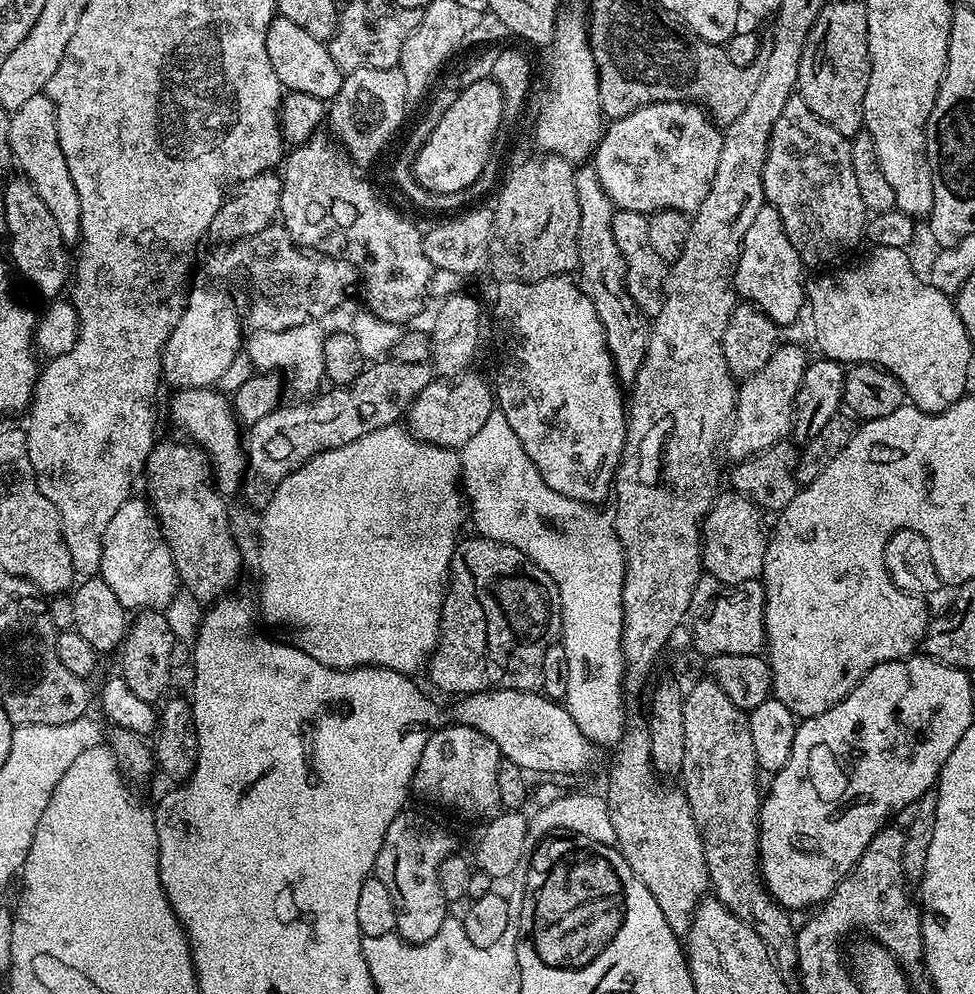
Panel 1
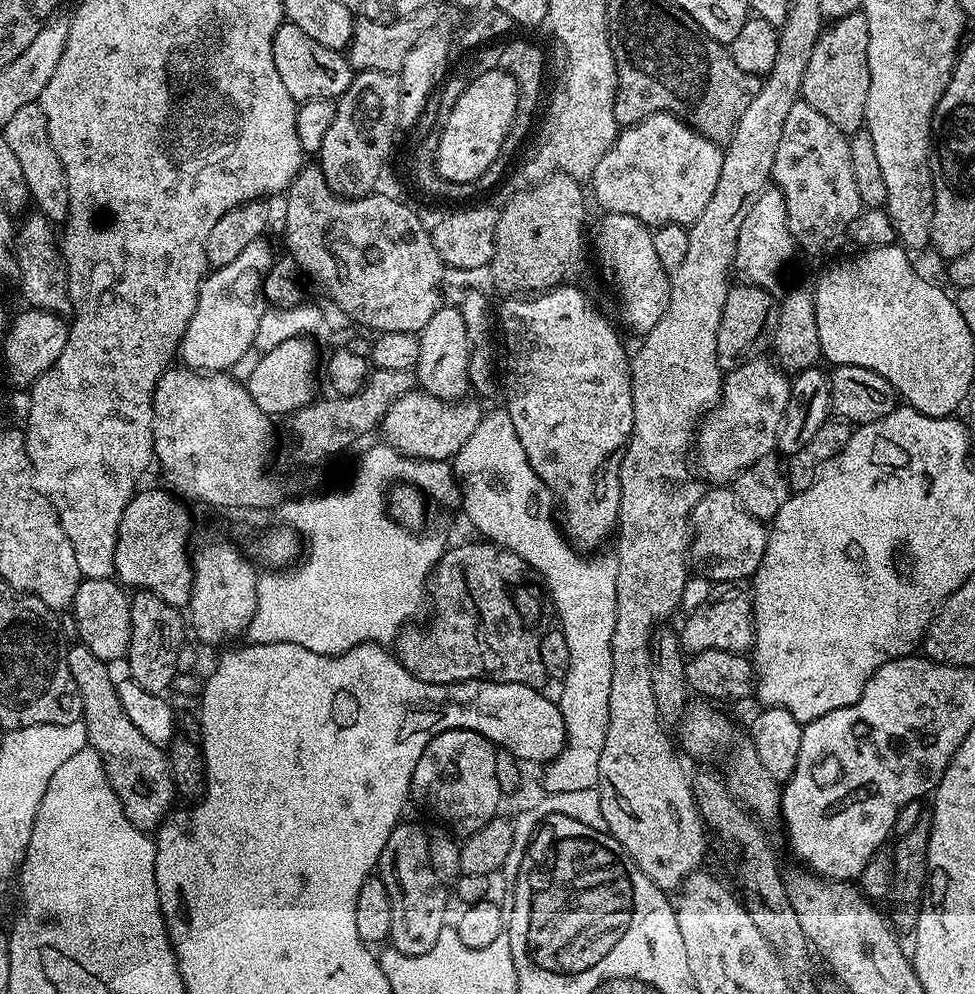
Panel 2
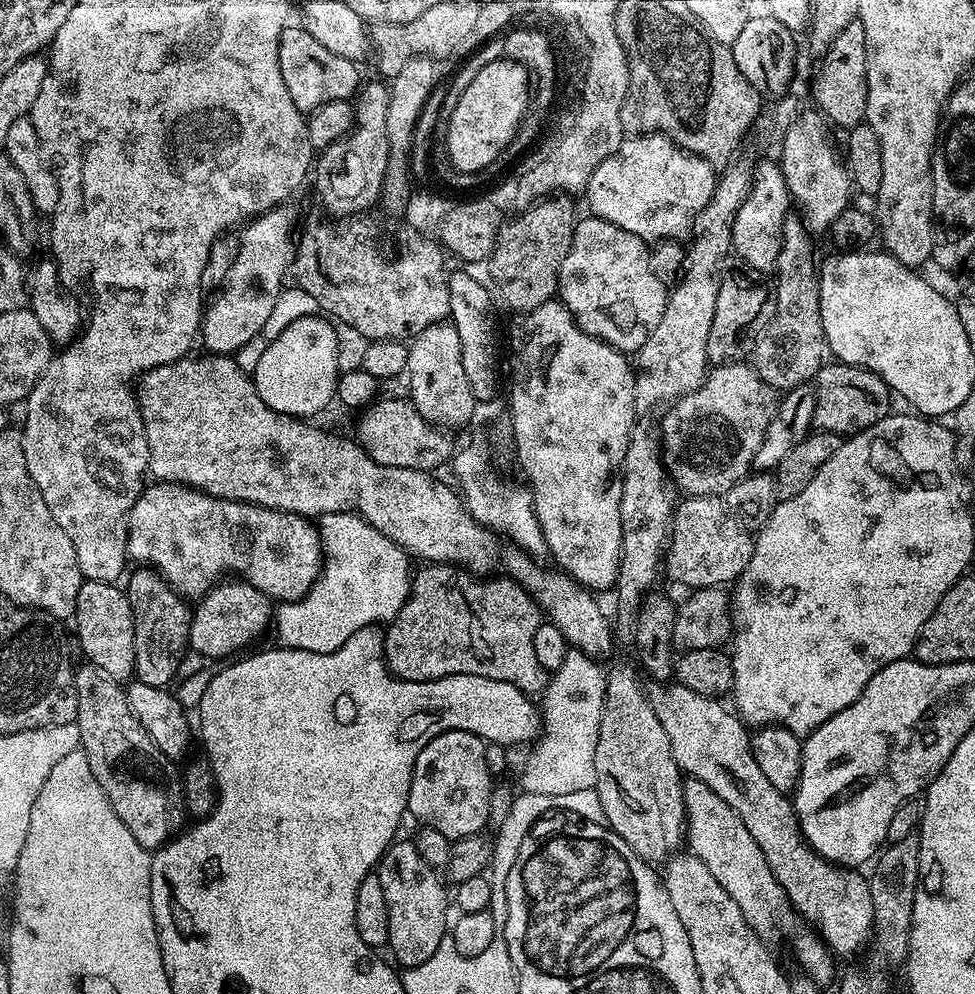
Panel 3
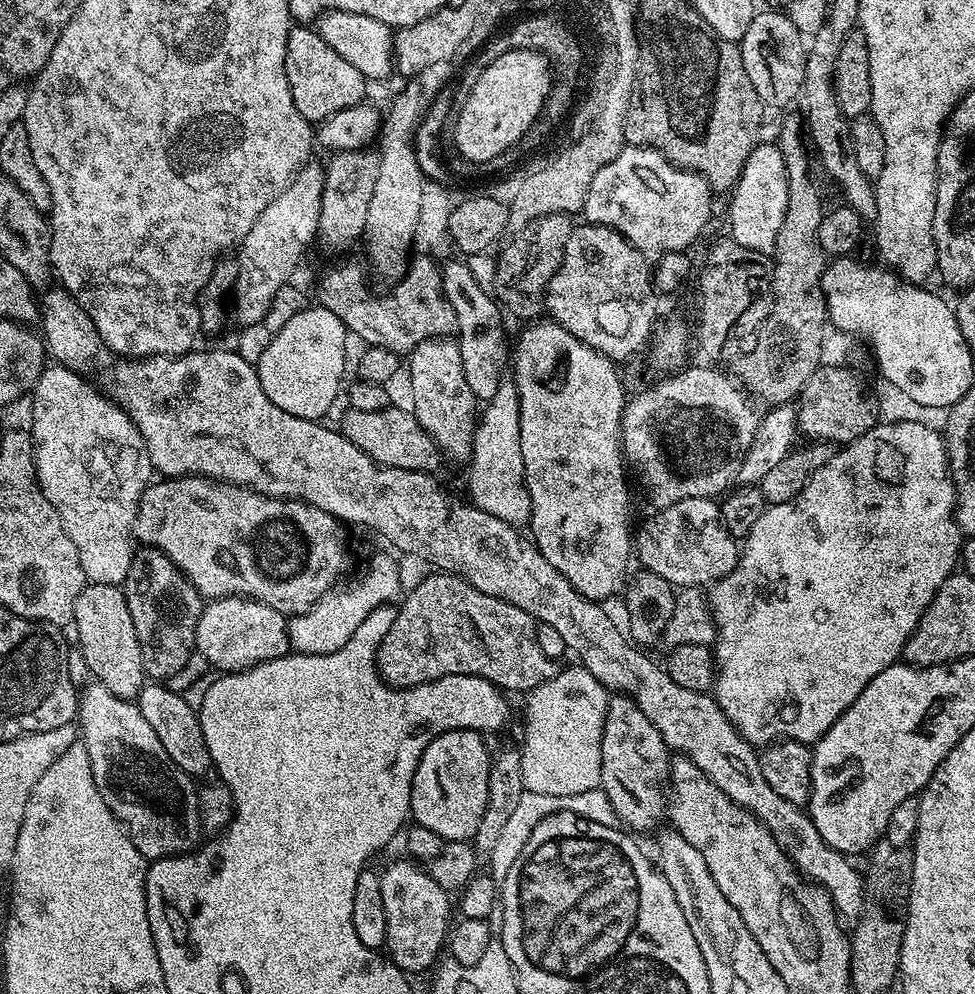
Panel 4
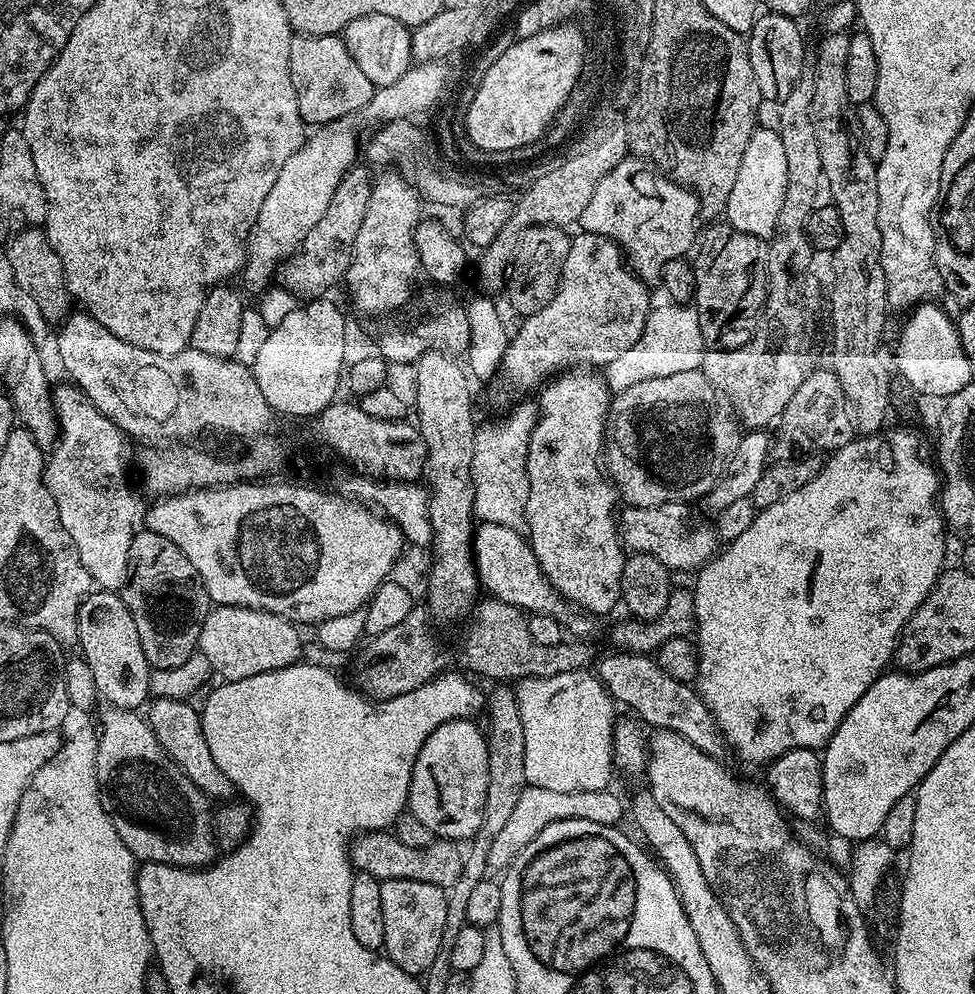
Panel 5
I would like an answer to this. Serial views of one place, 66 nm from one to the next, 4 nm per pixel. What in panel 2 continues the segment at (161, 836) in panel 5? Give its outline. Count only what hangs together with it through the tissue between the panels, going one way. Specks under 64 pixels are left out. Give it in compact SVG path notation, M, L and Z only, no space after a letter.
M79 642L73 643L66 655L68 669L82 698L82 719L88 735L88 747L94 749L104 763L104 773L120 800L124 817L143 832L159 829L165 816L173 811L172 799L178 796L165 749L154 746L154 742L150 742L150 738L143 736L134 727L134 722L126 718L122 702L118 702L116 680L108 673L109 665L105 661L94 658L88 647Z

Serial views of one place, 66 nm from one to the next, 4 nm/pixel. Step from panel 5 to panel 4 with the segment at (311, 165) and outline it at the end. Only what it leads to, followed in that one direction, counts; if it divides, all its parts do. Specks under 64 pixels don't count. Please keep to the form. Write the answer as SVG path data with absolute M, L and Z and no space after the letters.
M315 162L305 164L296 173L295 178L288 183L286 190L282 190L282 194L278 194L278 198L274 198L274 202L270 206L266 206L266 210L262 210L262 214L258 214L258 222L254 222L254 226L250 226L250 234L246 234L244 241L238 245L238 253L240 252L240 256L238 255L236 260L238 278L234 285L237 325L247 326L264 322L266 314L274 302L274 294L278 294L278 290L282 290L282 286L293 279L292 271L299 266L300 259L303 258L304 251L308 248L308 243L317 239L325 205L325 173L325 169L321 165L319 168Z

